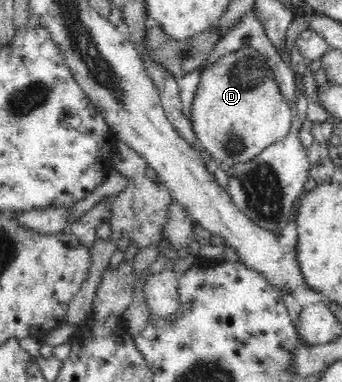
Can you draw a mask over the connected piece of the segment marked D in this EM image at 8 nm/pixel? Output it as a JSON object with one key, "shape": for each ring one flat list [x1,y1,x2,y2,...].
{"shape":[[240,48,219,58,201,71,189,119,198,137,198,143,210,153,216,165,231,167,252,160,268,146,282,140,290,130,293,115,290,105,282,97,266,58,254,49]]}

